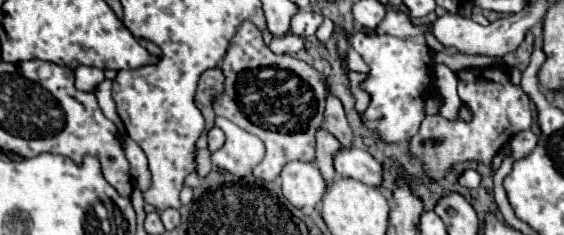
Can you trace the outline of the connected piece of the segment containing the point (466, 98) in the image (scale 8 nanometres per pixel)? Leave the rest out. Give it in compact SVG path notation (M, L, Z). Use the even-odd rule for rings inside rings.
M503 66L493 68L467 68L457 72L459 78L459 96L463 104L471 110L473 118L469 122L457 120L449 122L443 120L439 114L425 116L421 122L421 130L411 138L409 152L413 156L419 156L427 174L433 180L441 180L449 168L457 162L477 160L483 164L491 164L493 156L521 130L529 130L533 116L531 116L531 98L521 90L521 86L515 86ZM429 140L439 140L437 146L431 148L429 154Z

